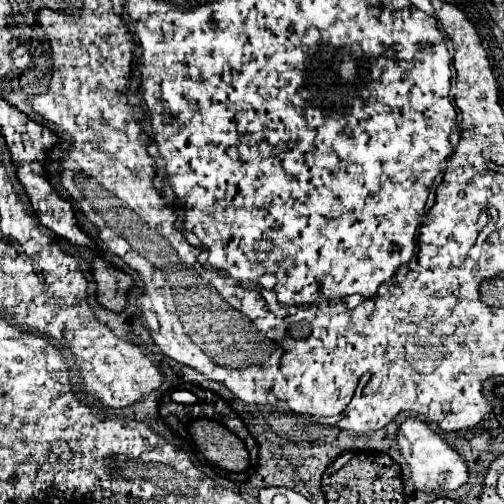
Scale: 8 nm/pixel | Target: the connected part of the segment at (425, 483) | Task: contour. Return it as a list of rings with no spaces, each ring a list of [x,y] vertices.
[[[412,417],[400,427],[398,445],[404,455],[404,459],[410,465],[412,479],[416,489],[432,493],[432,491],[446,491],[446,489],[458,489],[464,483],[468,483],[468,465],[460,457],[460,453],[450,447],[438,433],[434,433],[424,421]]]

